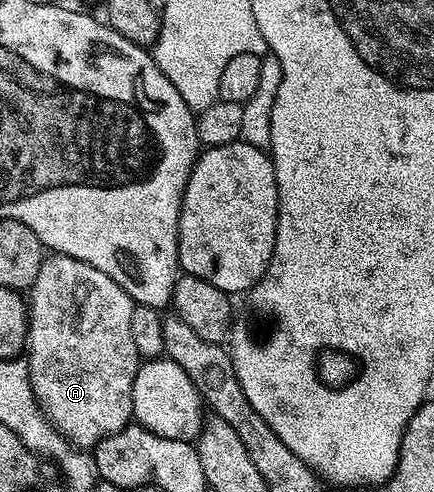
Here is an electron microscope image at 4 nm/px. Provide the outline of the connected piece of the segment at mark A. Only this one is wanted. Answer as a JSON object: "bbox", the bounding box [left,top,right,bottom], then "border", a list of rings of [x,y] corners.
{"bbox":[26,253,142,449],"border":[[[59,253],[49,254],[40,264],[38,277],[30,288],[26,362],[32,388],[49,423],[69,443],[81,449],[95,448],[103,439],[116,435],[133,422],[132,386],[142,362],[138,349],[134,349],[134,336],[130,334],[133,306],[130,296],[106,273],[86,261]]]}

